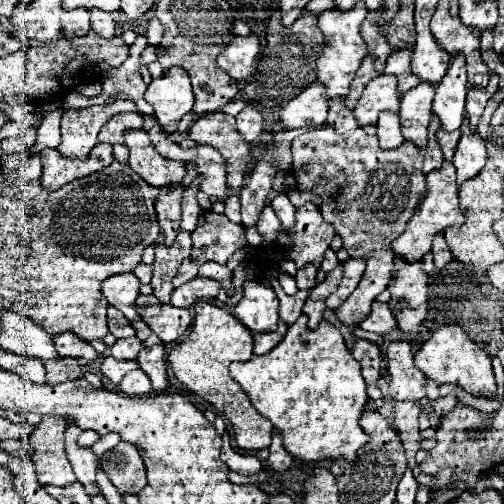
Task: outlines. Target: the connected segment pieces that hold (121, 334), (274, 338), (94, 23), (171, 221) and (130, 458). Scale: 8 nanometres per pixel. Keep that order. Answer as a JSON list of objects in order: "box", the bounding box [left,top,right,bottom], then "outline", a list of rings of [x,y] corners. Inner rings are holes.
[{"box":[107,306,135,338],"outline":[[[113,306],[107,308],[107,322],[109,322],[109,330],[111,334],[115,334],[115,338],[129,338],[135,336],[135,328],[131,326],[131,322]]]},{"box":[255,332,283,354],"outline":[[[279,332],[255,334],[255,354],[267,354],[283,336]]]},{"box":[91,10,115,40],"outline":[[[91,10],[91,28],[99,34],[99,36],[103,36],[103,38],[107,38],[107,40],[111,40],[113,36],[115,36],[115,22],[113,22],[113,18],[111,18],[111,14],[107,14],[107,12],[101,12],[101,10]]]},{"box":[155,186,183,244],"outline":[[[183,186],[163,188],[155,200],[155,210],[159,216],[161,232],[165,234],[165,242],[171,244],[177,238],[179,224],[181,224],[181,200],[183,200]]]},{"box":[101,442,147,494],"outline":[[[119,442],[111,454],[103,456],[101,466],[121,494],[139,492],[147,484],[145,464],[131,442]]]}]

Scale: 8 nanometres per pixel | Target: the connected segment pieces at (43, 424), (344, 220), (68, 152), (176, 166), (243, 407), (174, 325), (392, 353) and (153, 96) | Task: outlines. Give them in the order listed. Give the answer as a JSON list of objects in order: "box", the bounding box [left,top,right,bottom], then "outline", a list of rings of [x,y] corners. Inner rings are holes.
[{"box":[31,416,77,487],"outline":[[[43,416],[37,424],[35,436],[31,436],[33,448],[37,446],[33,462],[37,466],[37,476],[41,484],[64,487],[77,482],[65,456],[63,432],[65,420],[61,416]]]},{"box":[291,128,427,328],"outline":[[[321,128],[297,136],[291,144],[293,152],[293,178],[299,192],[311,192],[321,198],[323,218],[335,226],[335,232],[343,238],[343,248],[351,258],[363,258],[367,270],[353,290],[353,294],[339,306],[337,316],[349,328],[359,324],[371,302],[381,294],[389,280],[395,262],[391,242],[405,230],[405,224],[413,216],[427,180],[423,174],[423,150],[411,142],[403,142],[395,150],[383,150],[377,136],[365,134],[363,128],[355,132],[337,134],[335,128]]]},{"box":[57,96,135,158],"outline":[[[115,96],[115,100],[111,104],[89,106],[89,108],[81,108],[81,110],[65,110],[63,118],[61,118],[61,144],[57,148],[61,148],[65,156],[73,156],[73,158],[87,156],[87,152],[97,144],[97,132],[101,130],[101,126],[111,116],[115,116],[119,112],[133,112],[133,108],[135,108],[133,100],[129,100],[127,96]]]},{"box":[125,130,185,186],"outline":[[[127,130],[125,144],[129,146],[129,166],[151,186],[175,186],[185,176],[185,164],[163,158],[149,140],[149,132]]]},{"box":[169,300,273,450],"outline":[[[199,300],[195,306],[195,318],[185,338],[171,350],[169,364],[175,376],[195,394],[211,402],[231,422],[237,446],[243,450],[269,448],[273,424],[261,416],[247,400],[243,388],[231,378],[229,364],[233,360],[249,360],[253,356],[253,334],[243,326],[229,310],[215,306],[213,302]]]},{"box":[137,296,191,344],"outline":[[[139,296],[137,312],[149,324],[149,328],[161,338],[163,344],[179,340],[191,326],[189,310],[175,308],[173,304],[161,304],[153,296]]]},{"box":[387,340,427,402],"outline":[[[395,340],[389,344],[387,352],[389,362],[389,394],[393,400],[411,400],[417,402],[425,398],[427,376],[415,366],[413,350],[407,340]]]},{"box":[145,66,195,134],"outline":[[[173,66],[147,86],[145,100],[155,108],[159,126],[169,134],[175,132],[181,116],[191,112],[195,104],[189,74],[183,68]]]}]

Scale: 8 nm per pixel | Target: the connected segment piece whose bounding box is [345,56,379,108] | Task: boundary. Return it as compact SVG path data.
M367 56L367 58L361 62L359 72L357 72L357 76L355 76L353 82L351 82L351 92L349 92L349 96L345 98L345 104L347 104L349 108L353 108L353 106L357 104L357 100L359 100L361 94L363 94L363 88L365 88L375 76L379 76L379 74L377 74L377 70L375 70L375 64L373 64L371 56Z

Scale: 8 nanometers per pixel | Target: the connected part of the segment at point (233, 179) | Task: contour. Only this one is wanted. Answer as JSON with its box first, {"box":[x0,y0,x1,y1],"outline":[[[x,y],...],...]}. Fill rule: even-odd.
{"box":[189,112,253,190],"outline":[[[209,112],[195,120],[195,124],[189,128],[189,138],[197,144],[211,144],[223,154],[223,158],[227,160],[229,188],[239,190],[243,188],[245,170],[249,170],[253,148],[233,126],[233,116],[223,112]]]}

